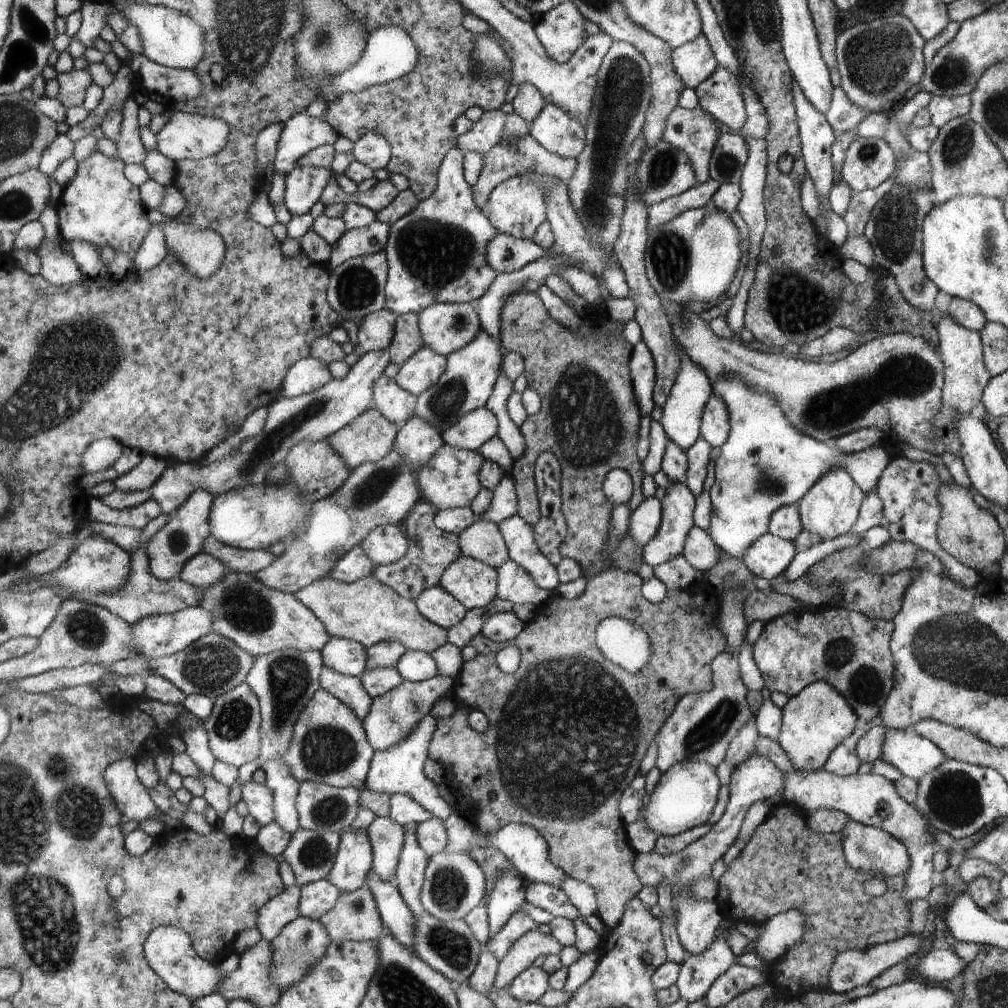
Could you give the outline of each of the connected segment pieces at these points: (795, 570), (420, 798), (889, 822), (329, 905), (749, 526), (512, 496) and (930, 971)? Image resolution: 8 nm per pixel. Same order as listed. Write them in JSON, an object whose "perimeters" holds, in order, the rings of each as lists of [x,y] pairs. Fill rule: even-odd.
{"perimeters":[[[[845,533],[834,539],[813,544],[813,546],[807,548],[807,550],[799,550],[799,552],[795,553],[795,556],[791,559],[787,568],[783,570],[781,576],[785,578],[785,582],[793,582],[793,580],[797,580],[797,578],[807,573],[809,566],[819,562],[819,560],[825,558],[827,554],[837,552],[837,550],[847,548],[847,546],[855,546],[855,544],[860,541],[860,536],[857,536],[857,534]]],[[[433,715],[427,716],[407,740],[403,740],[401,744],[397,744],[391,750],[376,750],[373,760],[371,760],[371,768],[364,790],[371,790],[377,794],[409,794],[415,799],[415,802],[419,802],[425,810],[431,812],[435,819],[446,821],[453,808],[441,796],[435,782],[429,780],[425,774],[425,762],[430,757],[431,740],[435,738],[438,728],[438,718]]],[[[823,768],[810,771],[807,776],[797,774],[795,770],[782,772],[781,776],[783,776],[781,801],[805,811],[820,808],[838,810],[863,826],[879,828],[879,830],[887,832],[889,836],[893,836],[895,840],[899,840],[903,844],[909,860],[901,898],[907,905],[911,904],[913,900],[927,899],[931,886],[933,886],[933,882],[931,882],[931,856],[935,854],[931,847],[933,831],[925,818],[922,818],[912,805],[907,804],[901,795],[895,792],[891,781],[871,773],[840,777]]],[[[323,879],[313,884],[300,887],[301,900],[299,910],[301,917],[320,921],[327,912],[331,912],[341,896],[341,890],[330,880]]],[[[735,374],[729,376],[719,376],[710,382],[712,394],[719,396],[723,404],[727,406],[730,413],[730,435],[727,436],[726,443],[719,448],[719,457],[714,461],[714,479],[710,486],[710,517],[707,533],[714,541],[715,546],[722,550],[727,556],[739,559],[747,547],[767,533],[769,517],[775,510],[783,506],[796,504],[797,500],[831,468],[843,468],[851,480],[857,484],[859,490],[865,494],[876,485],[877,479],[885,466],[890,461],[890,455],[882,447],[871,447],[858,453],[845,454],[841,451],[828,448],[825,443],[817,442],[801,432],[797,432],[789,420],[783,416],[779,410],[777,402],[769,394],[757,394]]],[[[505,475],[505,478],[501,480],[501,484],[499,484],[499,488],[495,489],[493,502],[491,502],[489,510],[481,518],[493,521],[495,524],[501,524],[501,522],[519,515],[517,499],[518,494],[513,477]]],[[[949,949],[929,950],[925,956],[917,962],[915,970],[912,973],[916,979],[934,980],[935,982],[943,982],[943,980],[952,981],[963,974],[963,970],[967,968],[967,962],[961,962],[959,956]]]]}

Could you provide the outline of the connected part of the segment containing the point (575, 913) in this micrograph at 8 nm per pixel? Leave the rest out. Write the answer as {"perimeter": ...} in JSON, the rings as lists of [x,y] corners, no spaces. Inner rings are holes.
{"perimeter":[[[526,882],[526,901],[537,908],[551,912],[554,917],[565,917],[575,922],[581,912],[560,888],[545,882]]]}

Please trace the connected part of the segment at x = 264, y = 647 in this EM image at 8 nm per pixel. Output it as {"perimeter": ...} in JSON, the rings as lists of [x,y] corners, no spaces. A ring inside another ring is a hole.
{"perimeter":[[[232,570],[219,584],[205,589],[201,607],[215,614],[215,633],[234,640],[255,658],[286,648],[323,654],[323,648],[327,648],[332,639],[322,620],[294,594],[273,590],[261,580],[257,582],[252,574],[241,574]]]}

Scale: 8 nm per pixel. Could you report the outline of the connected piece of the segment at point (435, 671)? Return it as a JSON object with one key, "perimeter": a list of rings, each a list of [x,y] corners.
{"perimeter":[[[421,650],[407,651],[395,668],[406,681],[421,682],[439,675],[438,661],[429,652]]]}

